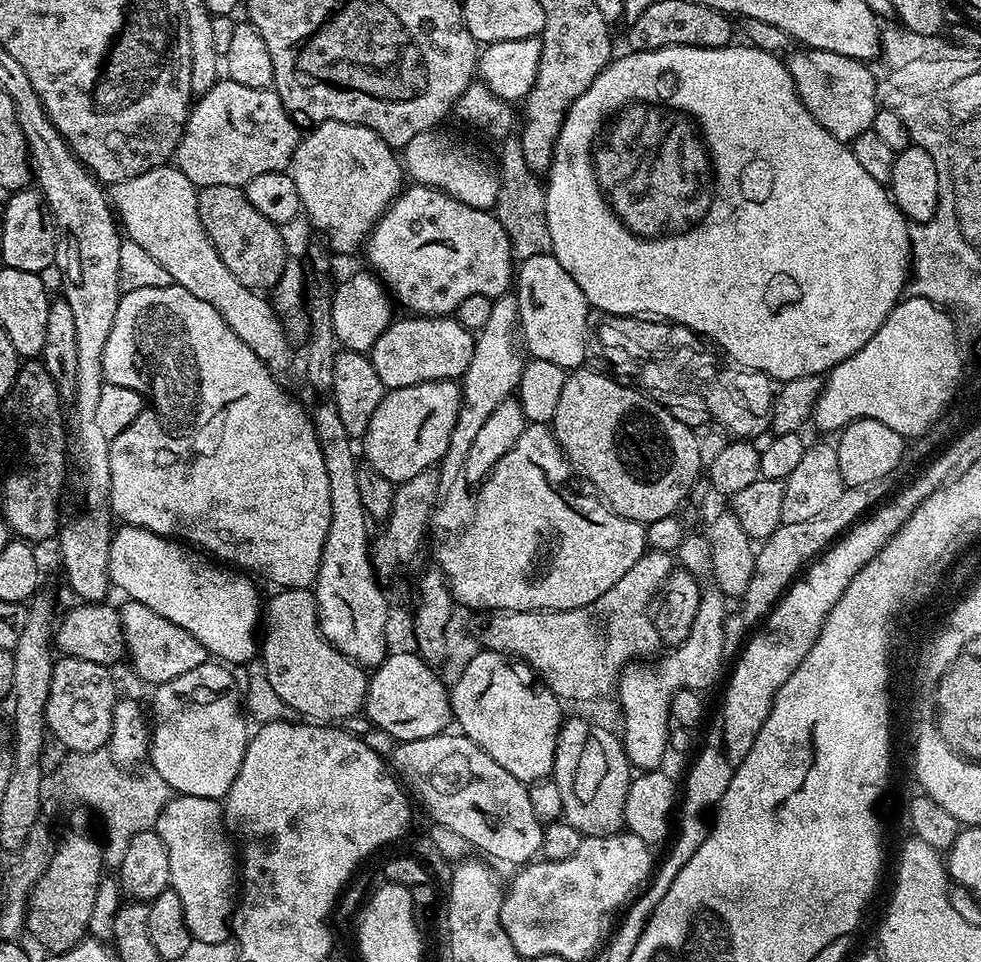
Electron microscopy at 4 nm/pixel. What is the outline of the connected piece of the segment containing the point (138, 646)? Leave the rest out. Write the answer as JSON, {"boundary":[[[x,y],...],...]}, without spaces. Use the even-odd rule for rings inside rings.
{"boundary":[[[125,599],[123,603],[119,605],[118,611],[124,631],[124,646],[132,669],[141,676],[145,685],[165,684],[170,682],[170,678],[178,678],[178,674],[186,674],[186,670],[194,670],[209,663],[206,646],[202,646],[194,634],[182,630],[182,626],[174,626],[170,618],[154,614],[154,610],[150,610],[150,606],[142,606],[142,602]]]}

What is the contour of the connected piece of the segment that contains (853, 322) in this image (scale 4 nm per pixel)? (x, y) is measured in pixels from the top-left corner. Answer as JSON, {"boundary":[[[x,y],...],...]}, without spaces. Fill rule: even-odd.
{"boundary":[[[670,46],[662,50],[650,50],[649,52],[629,51],[628,56],[613,59],[608,63],[601,73],[594,78],[593,84],[581,97],[568,108],[564,114],[564,121],[561,124],[560,133],[553,146],[552,164],[546,171],[545,194],[545,218],[549,224],[550,242],[552,243],[551,255],[555,256],[556,261],[578,282],[578,290],[588,300],[593,309],[601,308],[602,313],[608,316],[631,316],[641,318],[659,318],[661,321],[671,322],[674,325],[680,325],[689,328],[692,332],[706,338],[709,336],[718,347],[724,348],[724,352],[729,356],[729,361],[735,362],[742,368],[753,368],[767,376],[773,376],[778,382],[793,380],[794,378],[806,378],[807,376],[823,377],[832,371],[846,358],[858,354],[874,334],[886,322],[886,318],[892,313],[893,308],[900,303],[906,292],[906,285],[910,280],[910,261],[912,258],[912,237],[910,235],[909,221],[904,219],[903,214],[896,209],[896,203],[885,185],[874,182],[870,174],[862,167],[858,158],[854,158],[851,147],[845,141],[834,138],[822,126],[818,126],[816,119],[806,110],[806,106],[800,101],[799,94],[796,93],[796,87],[792,81],[792,75],[788,73],[787,63],[779,55],[771,52],[764,52],[762,49],[751,46],[736,48],[729,46],[727,48],[699,48],[698,46]]]}

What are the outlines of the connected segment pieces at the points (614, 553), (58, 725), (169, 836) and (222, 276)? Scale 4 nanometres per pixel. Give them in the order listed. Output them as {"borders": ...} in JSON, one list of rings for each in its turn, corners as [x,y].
{"borders":[[[[528,424],[521,434],[521,437],[514,443],[514,446],[505,454],[500,461],[492,468],[491,472],[483,483],[479,485],[475,493],[475,508],[472,520],[459,534],[453,535],[453,540],[448,540],[436,552],[436,560],[440,572],[444,574],[447,581],[448,591],[457,605],[465,604],[468,608],[488,608],[489,613],[498,612],[561,612],[562,610],[574,610],[602,598],[610,586],[617,584],[642,558],[649,547],[645,525],[639,524],[636,520],[622,518],[618,513],[609,508],[604,497],[597,492],[596,487],[591,484],[588,477],[581,474],[576,465],[569,460],[567,454],[560,448],[556,435],[552,433],[551,427],[547,424]]],[[[61,655],[52,665],[50,698],[46,698],[44,707],[51,739],[53,736],[68,752],[103,749],[110,738],[117,699],[109,665],[86,662],[77,656]]],[[[173,795],[158,818],[154,830],[166,846],[166,858],[170,860],[170,891],[182,901],[182,914],[186,914],[186,926],[193,940],[198,942],[222,942],[229,939],[230,921],[238,899],[238,852],[224,826],[224,809],[220,800],[197,796]]],[[[151,168],[146,170],[146,174],[138,174],[126,182],[113,184],[110,188],[110,203],[122,225],[123,235],[138,242],[138,246],[142,246],[146,254],[150,254],[150,258],[156,259],[169,272],[173,284],[182,286],[182,290],[190,290],[194,298],[202,298],[202,302],[214,306],[214,310],[222,314],[226,326],[230,326],[230,330],[234,330],[234,334],[238,334],[238,338],[242,338],[242,342],[246,342],[250,350],[254,350],[254,354],[258,354],[261,362],[274,374],[281,374],[291,366],[292,348],[280,325],[281,317],[269,301],[267,304],[260,297],[263,295],[259,291],[247,288],[239,278],[230,274],[230,266],[222,262],[218,250],[214,250],[214,242],[210,242],[206,234],[206,226],[202,226],[202,218],[198,214],[198,189],[190,182],[190,178],[186,178],[186,174],[182,174],[180,168]]]]}

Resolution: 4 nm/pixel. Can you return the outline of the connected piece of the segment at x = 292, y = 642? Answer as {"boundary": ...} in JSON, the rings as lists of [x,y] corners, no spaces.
{"boundary":[[[286,588],[275,593],[277,596],[272,601],[267,601],[266,611],[262,616],[262,659],[265,664],[266,678],[270,680],[275,693],[279,698],[286,702],[287,706],[296,711],[297,717],[303,718],[308,722],[344,722],[340,720],[348,720],[351,716],[361,715],[364,699],[368,693],[368,677],[369,673],[365,671],[359,664],[355,664],[350,658],[343,656],[334,645],[324,637],[320,632],[320,619],[316,613],[316,597],[311,591],[302,588]]]}

